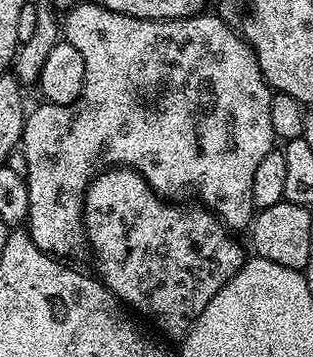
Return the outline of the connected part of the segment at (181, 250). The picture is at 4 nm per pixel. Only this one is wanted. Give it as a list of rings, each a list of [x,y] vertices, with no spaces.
[[[127,168],[106,170],[102,174],[97,174],[91,184],[88,185],[88,195],[84,198],[84,232],[87,245],[90,250],[92,246],[92,254],[96,257],[95,277],[99,278],[104,283],[104,287],[116,298],[120,299],[125,307],[131,308],[137,315],[145,314],[146,317],[152,318],[153,324],[162,333],[169,334],[170,337],[176,338],[175,340],[180,340],[188,333],[188,329],[195,324],[198,316],[202,316],[202,308],[206,308],[206,304],[210,304],[210,300],[214,300],[214,296],[218,296],[218,288],[222,288],[222,284],[229,282],[240,271],[241,266],[246,261],[246,250],[244,254],[243,248],[232,239],[235,237],[230,233],[228,227],[211,210],[200,204],[195,204],[196,206],[176,205],[180,204],[161,198],[156,191],[152,190],[150,184],[138,171]]]

